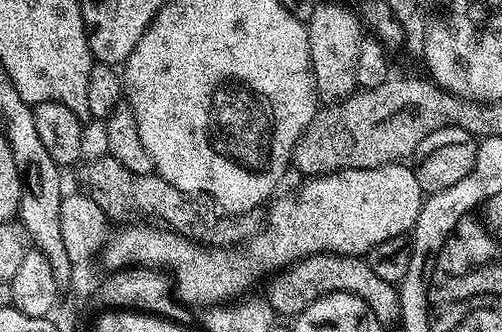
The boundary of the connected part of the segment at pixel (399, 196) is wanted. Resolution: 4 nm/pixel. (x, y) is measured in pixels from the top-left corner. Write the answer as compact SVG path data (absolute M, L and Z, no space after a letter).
M398 162L374 169L346 169L305 178L304 184L293 195L281 194L267 208L269 211L268 215L266 211L262 230L247 244L248 255L244 249L234 247L197 245L163 225L150 225L154 227L124 227L117 235L115 232L114 238L102 251L102 260L110 267L108 269L132 269L136 266L163 269L170 273L175 290L185 304L201 303L204 309L228 305L239 300L239 295L246 294L255 285L259 275L268 275L271 271L283 272L313 255L331 253L364 257L370 249L374 249L374 245L382 245L382 241L399 235L407 236L415 228L416 219L420 216L422 192L415 170L411 166L404 166L408 165Z

